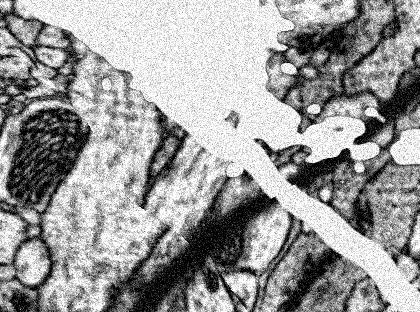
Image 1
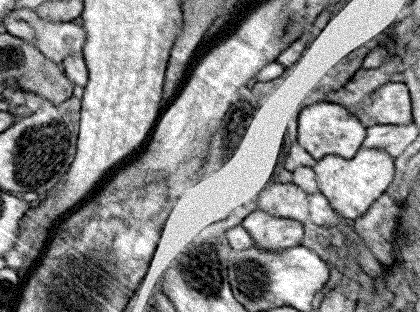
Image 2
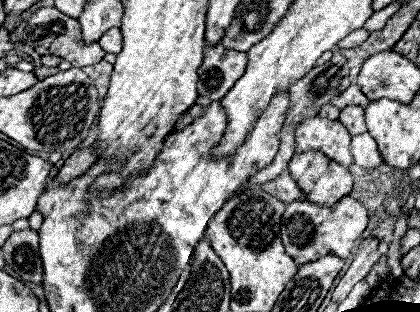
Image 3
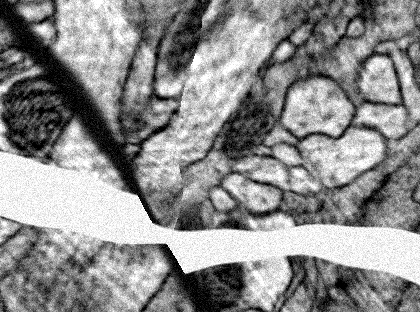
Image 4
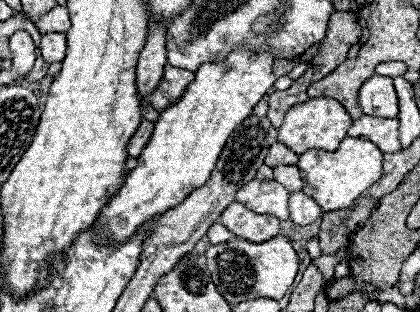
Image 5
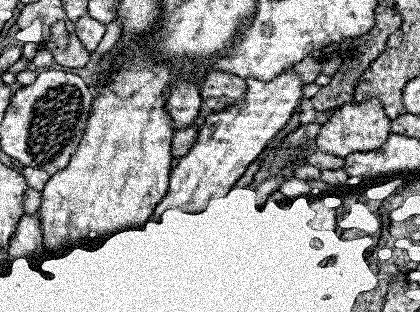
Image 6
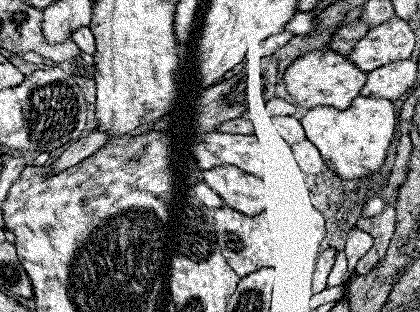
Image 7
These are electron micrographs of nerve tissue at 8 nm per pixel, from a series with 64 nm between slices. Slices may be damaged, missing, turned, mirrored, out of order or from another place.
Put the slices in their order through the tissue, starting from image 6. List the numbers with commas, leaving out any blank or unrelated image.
6, 1, 5, 4, 2, 3, 7

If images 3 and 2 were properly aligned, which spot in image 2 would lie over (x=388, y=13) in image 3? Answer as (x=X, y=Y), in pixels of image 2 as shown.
(x=304, y=43)

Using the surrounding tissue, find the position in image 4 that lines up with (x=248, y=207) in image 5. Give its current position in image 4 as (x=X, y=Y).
(x=251, y=177)

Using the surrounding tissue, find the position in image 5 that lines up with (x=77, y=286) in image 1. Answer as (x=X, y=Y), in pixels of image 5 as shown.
(x=26, y=264)

